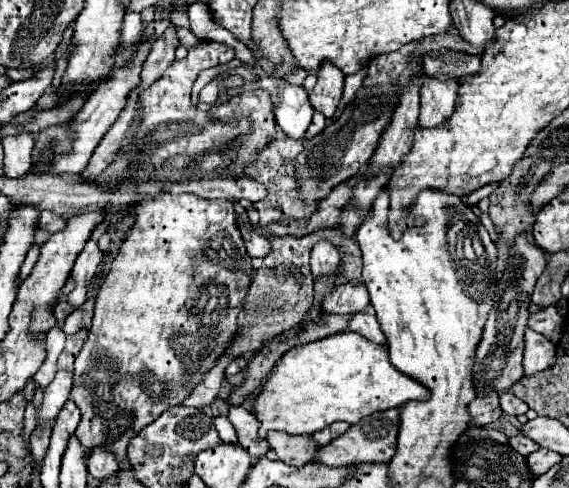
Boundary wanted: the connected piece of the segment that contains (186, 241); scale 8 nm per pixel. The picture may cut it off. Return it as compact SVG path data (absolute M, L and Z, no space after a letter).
M161 193L157 199L147 199L147 201L139 203L135 207L133 215L135 215L135 227L127 235L127 239L121 243L121 249L111 265L111 271L105 277L105 281L97 293L93 327L87 335L87 341L85 341L77 361L75 361L75 381L73 381L73 389L71 389L71 399L79 405L79 411L81 411L81 421L75 429L75 433L77 433L77 437L81 437L81 445L85 445L85 457L89 457L89 449L93 449L93 445L105 445L105 449L113 449L117 463L127 461L127 445L145 425L151 425L163 411L167 411L175 405L181 405L191 395L195 385L203 381L205 373L209 373L215 367L215 363L223 355L227 343L237 333L237 327L239 327L237 317L243 309L243 299L247 295L247 289L255 277L255 269L251 267L251 257L247 255L243 241L241 241L241 233L237 227L237 215L229 201L205 201L191 193L177 195L177 197L173 197L169 193Z

